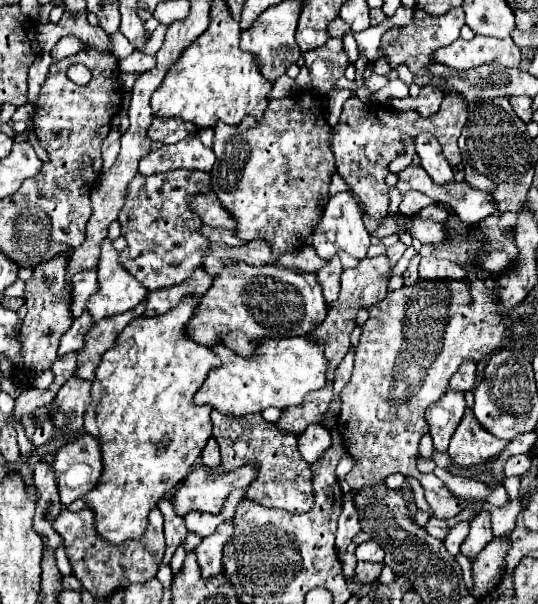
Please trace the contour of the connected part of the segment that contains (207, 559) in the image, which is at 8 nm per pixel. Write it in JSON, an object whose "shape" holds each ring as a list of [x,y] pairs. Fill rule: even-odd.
{"shape":[[[232,520],[224,522],[218,526],[218,530],[210,536],[206,536],[198,546],[196,546],[196,558],[200,564],[200,570],[204,576],[216,576],[222,572],[222,548],[226,542],[232,538]]]}

